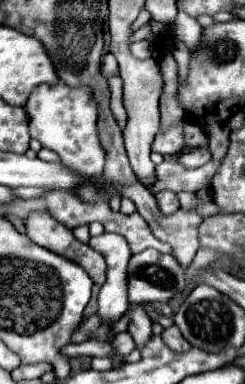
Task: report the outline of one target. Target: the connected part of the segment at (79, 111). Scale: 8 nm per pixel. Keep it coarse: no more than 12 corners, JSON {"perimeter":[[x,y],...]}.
{"perimeter":[[38,85],[30,135],[78,173],[102,175],[90,87]]}

